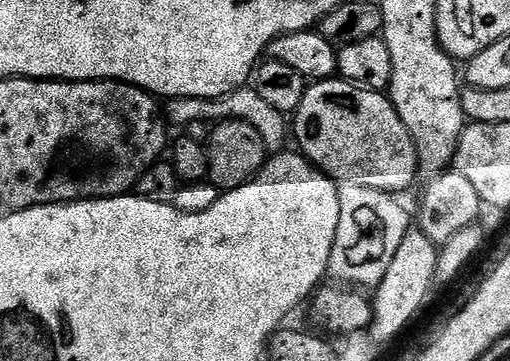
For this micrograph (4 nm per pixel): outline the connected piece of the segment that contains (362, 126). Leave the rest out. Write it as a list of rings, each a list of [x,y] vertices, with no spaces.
[[[335,78],[311,83],[306,89],[298,111],[292,116],[292,136],[298,139],[297,151],[305,156],[318,171],[329,176],[339,185],[368,186],[372,190],[402,194],[420,176],[416,146],[412,134],[400,122],[400,114],[392,106],[389,95],[372,88],[361,88],[349,80]]]

